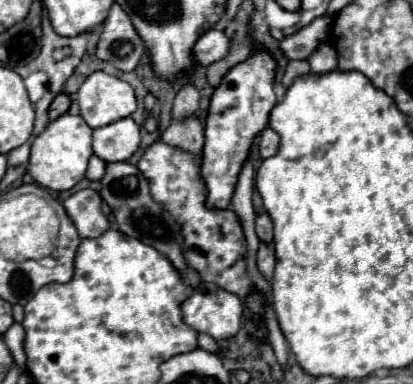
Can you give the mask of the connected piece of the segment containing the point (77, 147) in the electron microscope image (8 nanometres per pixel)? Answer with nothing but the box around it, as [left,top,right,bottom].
[27,114,93,192]

